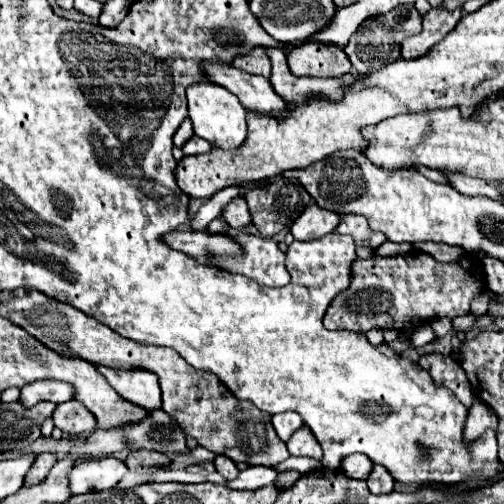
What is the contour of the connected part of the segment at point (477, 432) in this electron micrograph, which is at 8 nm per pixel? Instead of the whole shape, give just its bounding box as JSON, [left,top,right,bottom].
[463,400,499,444]

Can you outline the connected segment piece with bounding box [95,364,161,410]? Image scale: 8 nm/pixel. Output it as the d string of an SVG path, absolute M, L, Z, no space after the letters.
M95 364L95 370L117 390L125 400L145 408L161 408L161 386L159 378L143 368L107 368Z

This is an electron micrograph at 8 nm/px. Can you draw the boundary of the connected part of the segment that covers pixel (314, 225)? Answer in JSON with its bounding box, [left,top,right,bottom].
[291,204,339,240]

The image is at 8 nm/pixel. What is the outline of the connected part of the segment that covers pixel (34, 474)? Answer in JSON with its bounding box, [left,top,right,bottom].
[23,453,55,488]

